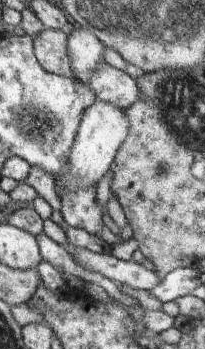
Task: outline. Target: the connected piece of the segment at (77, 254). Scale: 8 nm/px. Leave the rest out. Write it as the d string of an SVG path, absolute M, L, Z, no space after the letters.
M68 242L65 248L75 263L81 265L86 271L101 273L110 281L120 282L131 288L153 290L160 282L157 271L151 271L132 260L121 260L113 254L97 253L87 248L79 248Z

